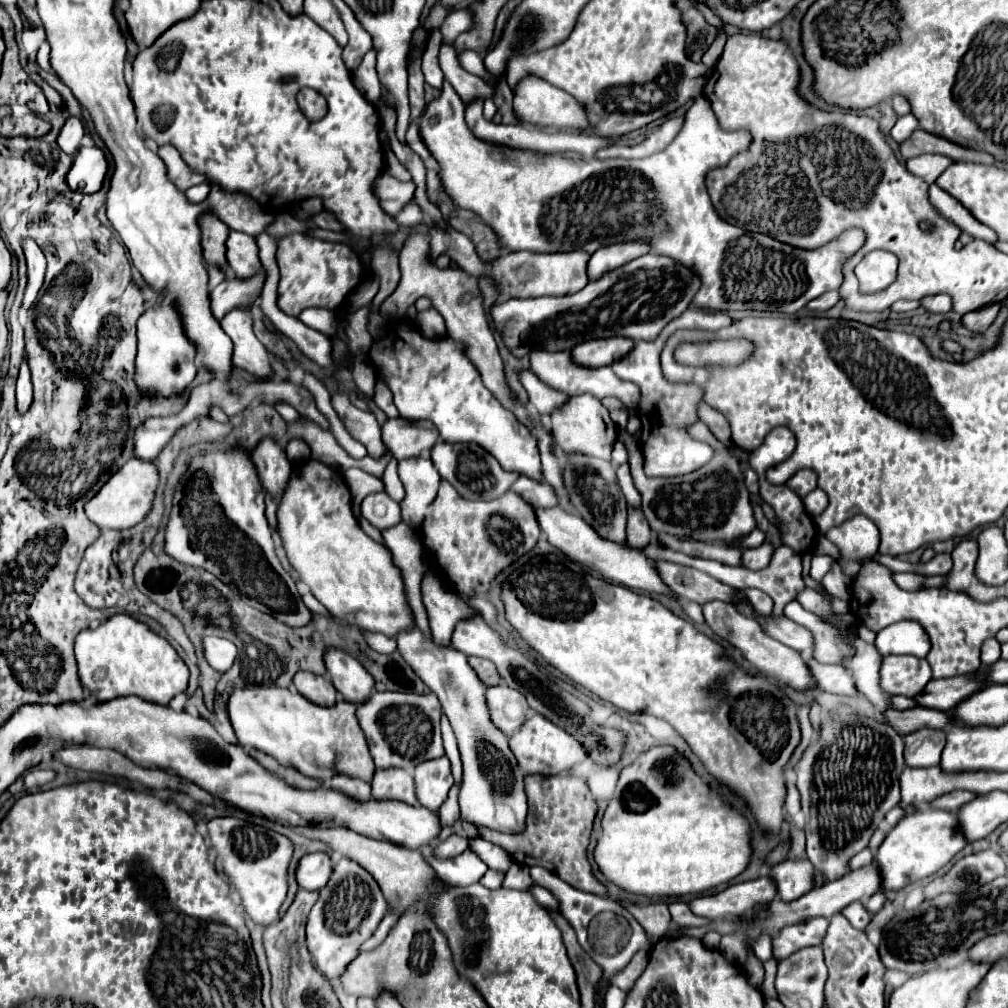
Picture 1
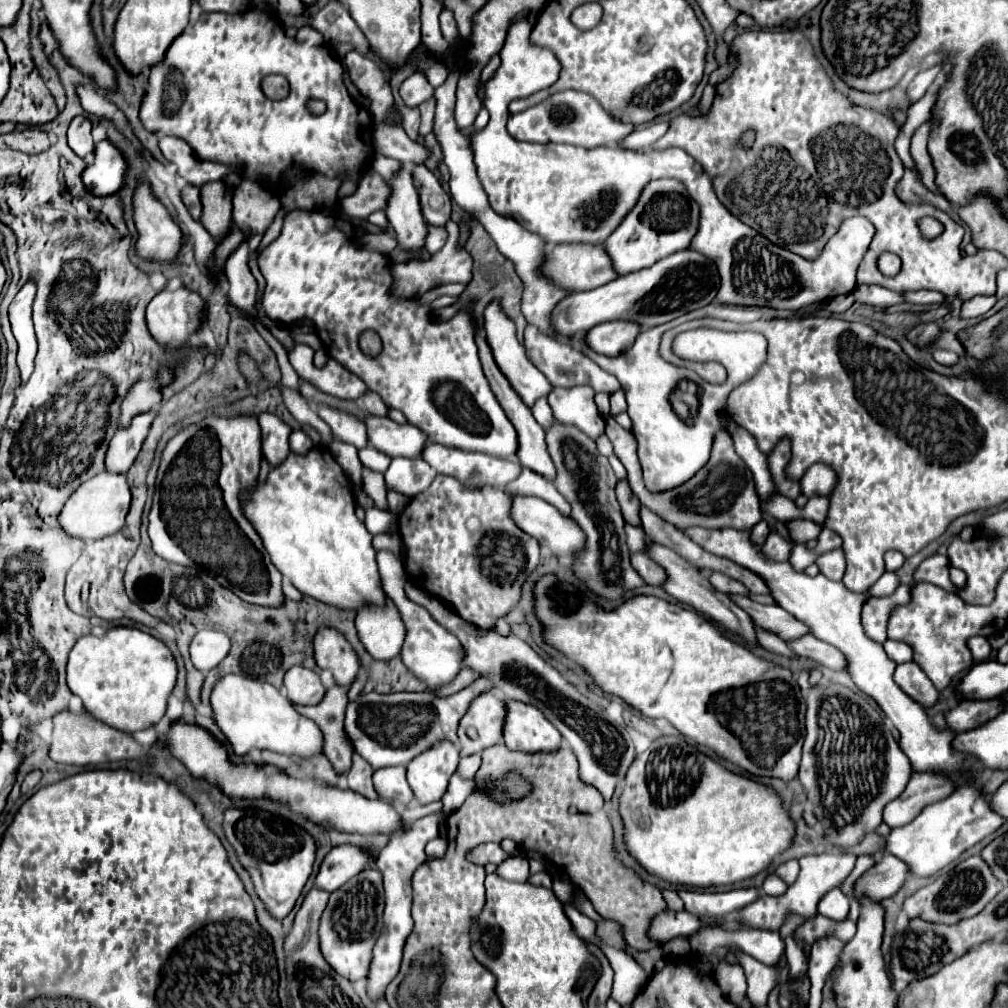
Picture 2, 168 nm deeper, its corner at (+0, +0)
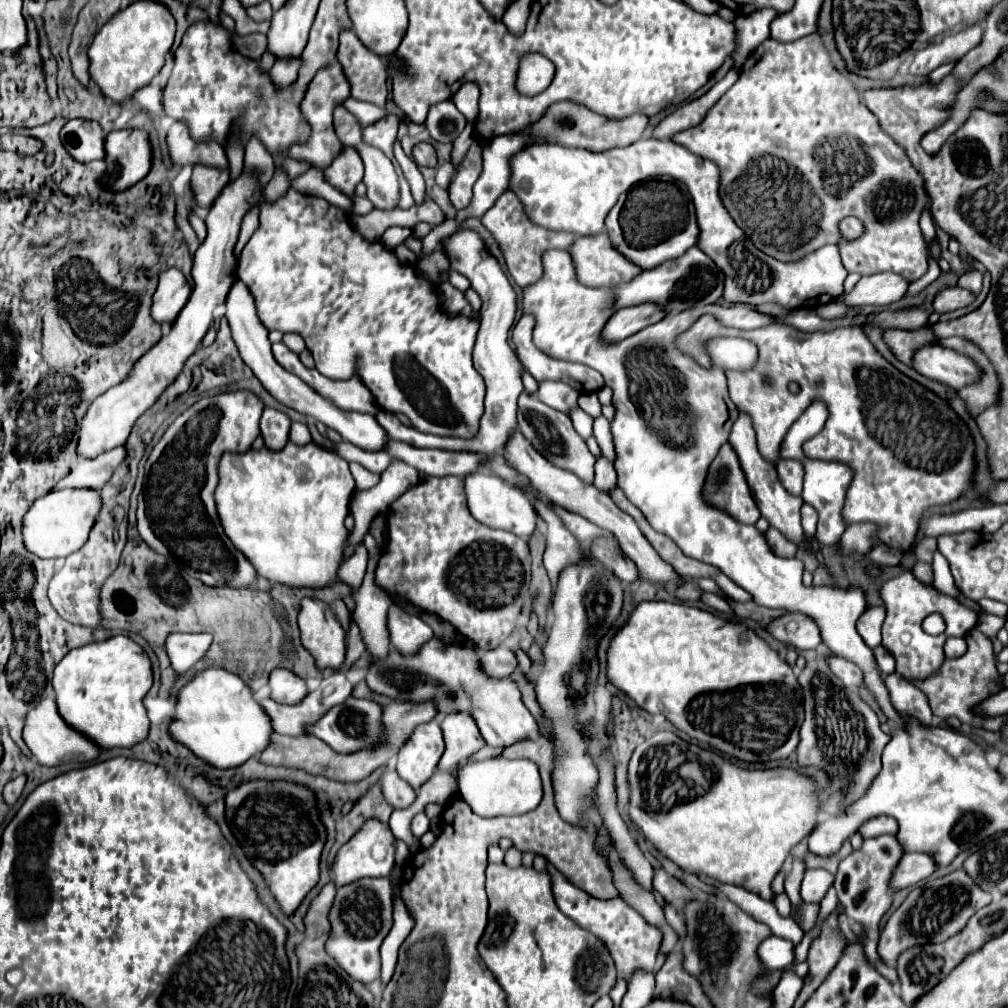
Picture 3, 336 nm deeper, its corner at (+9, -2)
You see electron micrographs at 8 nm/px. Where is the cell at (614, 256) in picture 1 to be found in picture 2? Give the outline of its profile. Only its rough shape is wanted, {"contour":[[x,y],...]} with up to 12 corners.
{"contour":[[652,180],[604,242],[616,274],[688,248],[698,206]]}

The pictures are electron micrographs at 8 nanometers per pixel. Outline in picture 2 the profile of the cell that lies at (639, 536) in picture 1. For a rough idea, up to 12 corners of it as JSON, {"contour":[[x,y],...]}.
{"contour":[[626,480],[618,482],[616,496],[624,520],[632,526],[640,522],[640,500]]}

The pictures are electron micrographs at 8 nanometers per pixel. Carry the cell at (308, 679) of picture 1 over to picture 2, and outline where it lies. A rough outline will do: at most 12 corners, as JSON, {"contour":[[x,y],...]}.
{"contour":[[294,666],[284,688],[294,704],[322,702],[326,688],[320,676]]}

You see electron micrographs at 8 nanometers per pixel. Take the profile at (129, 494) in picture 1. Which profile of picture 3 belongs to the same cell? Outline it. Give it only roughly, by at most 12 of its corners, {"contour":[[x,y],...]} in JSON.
{"contour":[[57,490],[33,502],[23,544],[67,558],[99,514],[97,490]]}

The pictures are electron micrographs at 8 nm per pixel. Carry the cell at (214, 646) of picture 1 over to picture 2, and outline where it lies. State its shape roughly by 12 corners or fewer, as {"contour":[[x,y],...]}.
{"contour":[[220,630],[192,638],[190,658],[200,672],[216,668],[230,650]]}

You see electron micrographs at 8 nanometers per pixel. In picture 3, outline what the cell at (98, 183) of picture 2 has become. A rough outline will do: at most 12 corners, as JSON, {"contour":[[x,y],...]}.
{"contour":[[113,130],[105,140],[113,190],[151,170],[145,130]]}

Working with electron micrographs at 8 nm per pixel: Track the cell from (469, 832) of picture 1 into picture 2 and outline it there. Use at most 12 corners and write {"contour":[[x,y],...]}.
{"contour":[[442,812],[394,834],[376,866],[384,878],[384,930],[366,992],[384,996],[412,932],[414,870],[438,836]]}

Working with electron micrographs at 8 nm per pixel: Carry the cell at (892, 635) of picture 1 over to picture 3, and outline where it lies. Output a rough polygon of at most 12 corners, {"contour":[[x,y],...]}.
{"contour":[[883,646],[873,650],[883,674],[895,672],[895,658]]}

